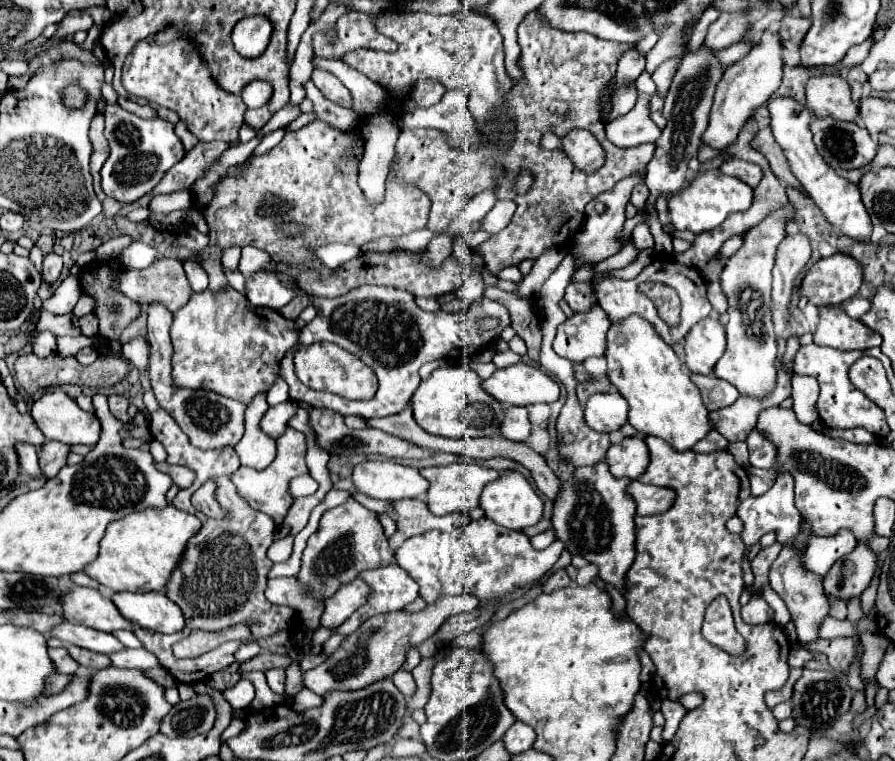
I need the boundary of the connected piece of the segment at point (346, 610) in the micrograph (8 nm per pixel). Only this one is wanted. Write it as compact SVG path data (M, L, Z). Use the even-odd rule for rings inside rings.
M360 577L350 583L342 583L332 597L324 599L326 609L322 615L322 625L328 629L342 625L368 599L370 599L370 587Z

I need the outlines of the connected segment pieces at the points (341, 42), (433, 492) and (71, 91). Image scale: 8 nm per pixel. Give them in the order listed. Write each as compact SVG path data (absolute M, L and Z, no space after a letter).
M352 11L338 19L336 23L338 39L334 45L326 43L326 37L316 33L312 37L312 47L316 57L342 59L344 53L354 49L378 49L378 51L396 51L398 43L376 31L370 15Z
M452 463L446 467L426 467L420 473L430 483L430 489L426 491L426 503L432 509L432 513L436 513L436 515L448 515L454 511L466 513L466 511L478 507L478 499L480 499L484 487L488 483L492 483L494 479L498 479L498 471L476 465L476 463Z
M68 86L68 89L64 91L64 95L66 95L66 103L68 103L70 109L83 107L87 99L86 92L77 86Z

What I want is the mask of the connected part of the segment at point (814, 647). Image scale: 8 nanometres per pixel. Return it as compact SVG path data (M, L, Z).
M840 637L840 639L816 639L812 643L806 643L804 649L812 653L824 653L828 655L828 661L834 669L846 671L848 665L856 657L856 639L852 637Z

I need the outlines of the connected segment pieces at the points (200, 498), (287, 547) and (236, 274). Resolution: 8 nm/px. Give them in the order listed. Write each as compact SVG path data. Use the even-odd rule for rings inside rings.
M208 479L208 481L192 495L192 505L196 507L196 511L204 513L206 517L224 518L226 511L220 507L214 493L216 493L216 481L214 481L214 479ZM212 503L214 503L214 509L212 509Z
M286 535L286 537L276 539L276 541L268 547L268 551L266 551L268 559L270 559L272 563L284 563L284 561L288 561L290 555L292 555L292 541L294 541L294 535Z
M224 269L224 273L226 273L226 277L228 277L228 285L232 287L232 289L236 289L238 293L246 293L246 289L244 289L244 277L240 275L240 271L228 271L228 269Z

